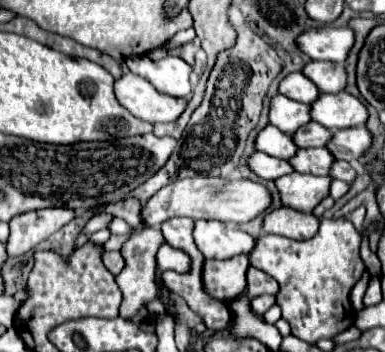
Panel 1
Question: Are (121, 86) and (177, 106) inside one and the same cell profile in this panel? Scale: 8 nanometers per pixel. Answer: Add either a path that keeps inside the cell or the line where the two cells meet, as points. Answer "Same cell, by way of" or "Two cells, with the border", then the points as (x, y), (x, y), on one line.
Same cell, by way of (149, 98)

